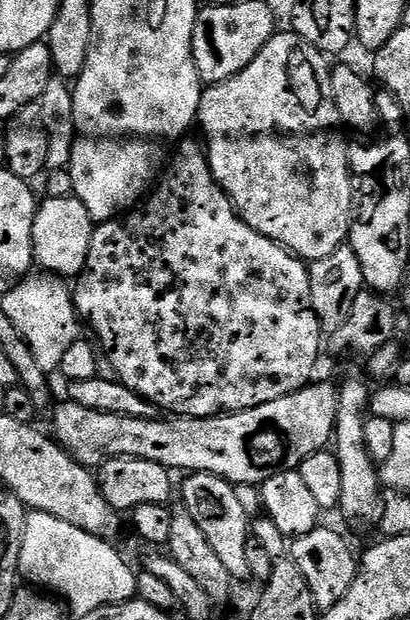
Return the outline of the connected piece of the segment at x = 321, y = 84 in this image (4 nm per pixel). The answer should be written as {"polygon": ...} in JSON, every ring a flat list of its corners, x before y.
{"polygon":[[278,31,266,43,263,51,259,51,259,55,255,55,255,59,251,59,251,63,243,67,243,71,239,71,231,79,220,81,218,85,208,86,201,94,197,112,199,129,201,125,202,131,205,132,203,145,207,150,213,178,219,182,225,194,233,201,237,214,245,220,247,227,259,231,259,235,267,239,279,242,284,249,289,250,293,256,301,258,306,263,323,259,331,255,331,251,346,244,349,226,352,225,355,216,355,178,349,172,349,145,344,135,336,129,336,125,340,126,342,120,335,107,335,95,331,91,331,65,330,62,325,61,328,61,326,54,320,53,311,43,304,41,299,34,292,31,286,31,286,33]]}

